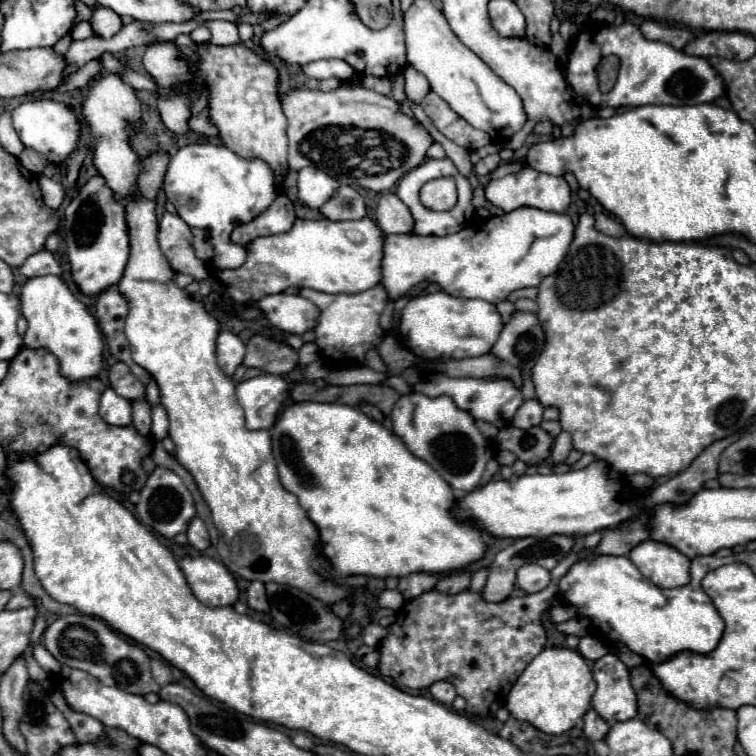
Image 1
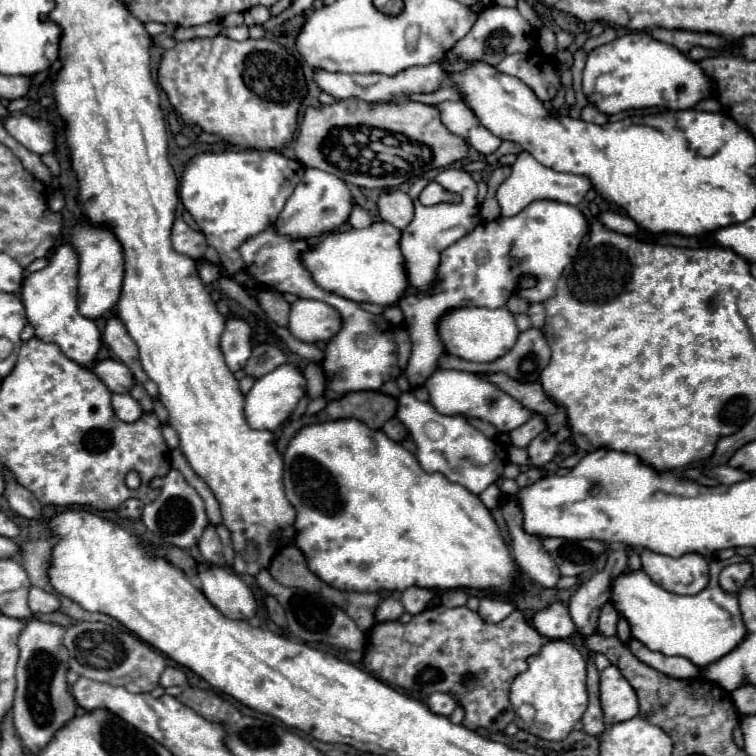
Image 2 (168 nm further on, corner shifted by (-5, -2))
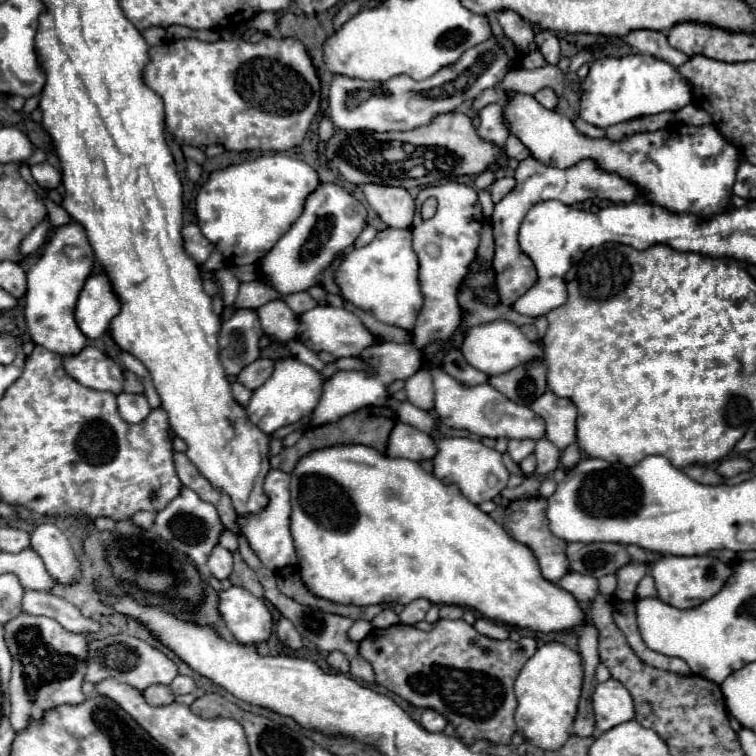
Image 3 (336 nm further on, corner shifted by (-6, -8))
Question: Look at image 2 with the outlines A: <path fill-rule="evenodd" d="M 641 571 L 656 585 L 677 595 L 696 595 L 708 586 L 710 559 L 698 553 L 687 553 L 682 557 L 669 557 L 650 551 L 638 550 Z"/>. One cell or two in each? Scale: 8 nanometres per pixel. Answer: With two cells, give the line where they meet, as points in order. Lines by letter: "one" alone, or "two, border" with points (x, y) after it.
A: one

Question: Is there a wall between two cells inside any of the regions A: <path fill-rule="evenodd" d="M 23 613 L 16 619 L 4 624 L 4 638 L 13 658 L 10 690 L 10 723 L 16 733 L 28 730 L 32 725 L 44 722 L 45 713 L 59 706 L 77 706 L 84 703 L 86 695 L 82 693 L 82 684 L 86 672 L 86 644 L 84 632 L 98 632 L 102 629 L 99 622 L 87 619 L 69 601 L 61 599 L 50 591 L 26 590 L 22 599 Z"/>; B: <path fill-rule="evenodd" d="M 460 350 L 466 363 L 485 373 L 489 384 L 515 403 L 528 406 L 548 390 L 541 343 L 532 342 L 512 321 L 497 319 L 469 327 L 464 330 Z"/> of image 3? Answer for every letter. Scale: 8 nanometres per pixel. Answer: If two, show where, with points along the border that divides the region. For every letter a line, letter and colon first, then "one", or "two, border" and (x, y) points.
A: two, border (23, 612), (48, 616), (56, 620), (66, 630), (82, 634)
B: two, border (542, 359), (539, 356), (534, 359), (526, 359), (500, 374), (488, 376)

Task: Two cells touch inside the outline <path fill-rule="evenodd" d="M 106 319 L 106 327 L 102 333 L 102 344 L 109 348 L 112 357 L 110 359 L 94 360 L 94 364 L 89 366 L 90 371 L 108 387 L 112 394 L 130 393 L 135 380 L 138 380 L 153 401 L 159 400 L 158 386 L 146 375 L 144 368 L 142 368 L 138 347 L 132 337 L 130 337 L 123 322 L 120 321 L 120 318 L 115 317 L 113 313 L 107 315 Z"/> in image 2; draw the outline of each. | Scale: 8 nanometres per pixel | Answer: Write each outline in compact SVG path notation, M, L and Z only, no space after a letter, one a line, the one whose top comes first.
M113 313L107 315L106 319L106 327L102 333L102 344L109 348L113 358L120 360L130 369L135 380L143 385L153 401L159 400L158 386L146 375L144 368L142 368L138 347L130 337L123 322Z
M113 357L94 360L94 364L89 368L112 394L130 393L132 386L134 386L135 377L130 369Z

